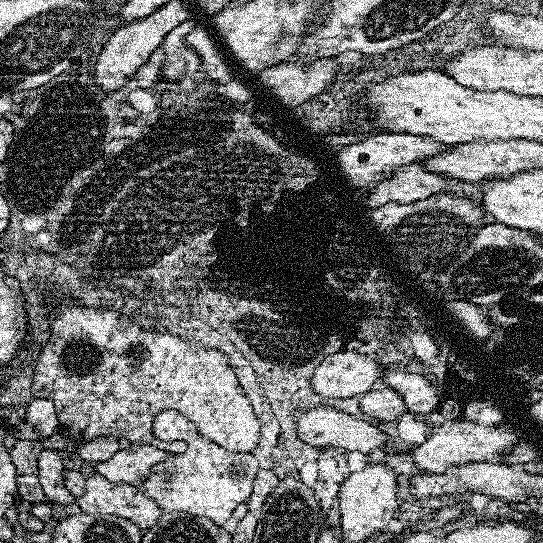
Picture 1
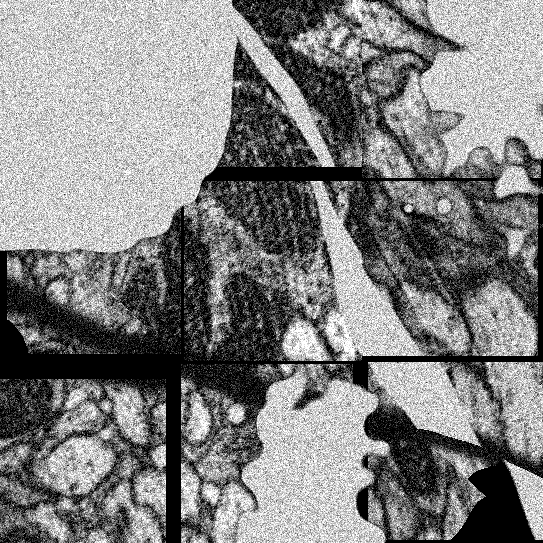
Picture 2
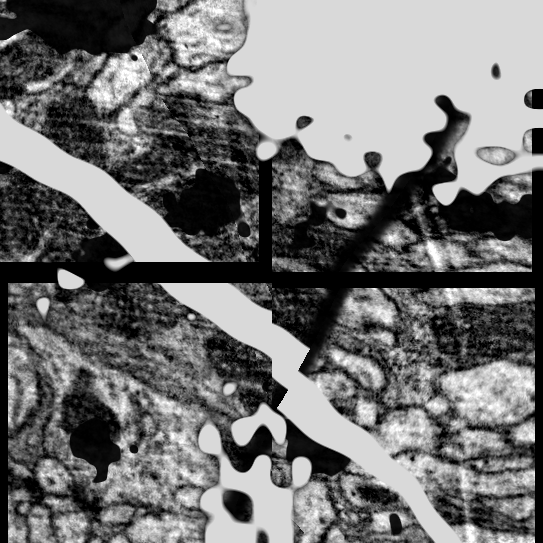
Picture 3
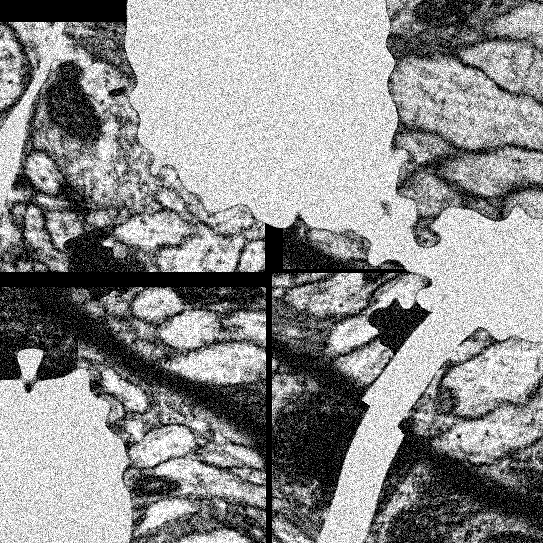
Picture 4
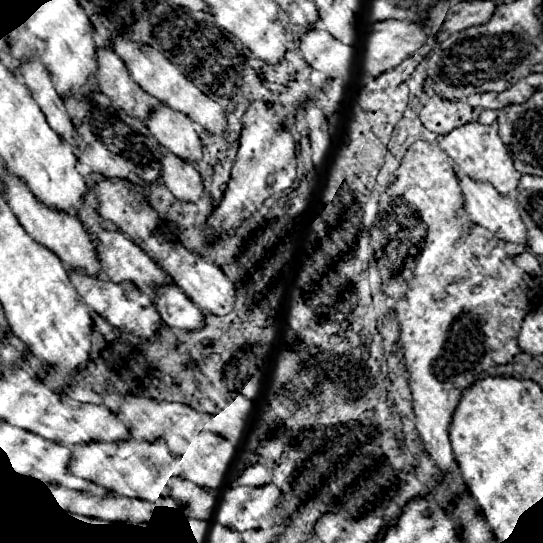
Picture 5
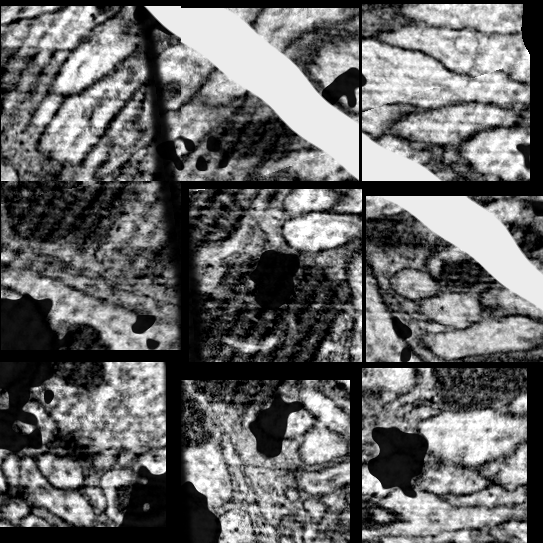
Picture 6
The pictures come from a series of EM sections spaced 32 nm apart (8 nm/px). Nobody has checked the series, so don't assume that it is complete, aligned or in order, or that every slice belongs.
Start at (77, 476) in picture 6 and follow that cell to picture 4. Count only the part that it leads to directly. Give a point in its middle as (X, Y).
(67, 230)

